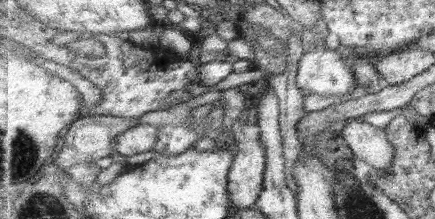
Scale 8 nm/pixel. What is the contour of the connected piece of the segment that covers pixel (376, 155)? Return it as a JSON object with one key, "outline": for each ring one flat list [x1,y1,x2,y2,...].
{"outline":[[350,118,346,120,342,134,356,158,382,172,388,172,392,168,394,145,388,139,384,126,373,126,366,122,365,118]]}

